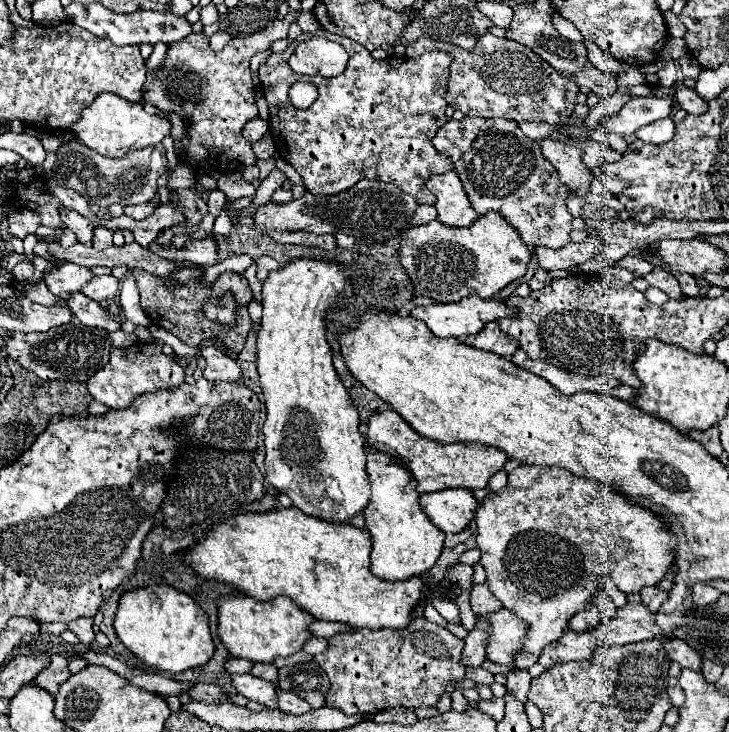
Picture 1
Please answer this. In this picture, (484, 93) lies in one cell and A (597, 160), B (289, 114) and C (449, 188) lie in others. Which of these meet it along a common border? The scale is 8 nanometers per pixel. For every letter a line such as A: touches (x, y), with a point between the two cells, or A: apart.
A: apart
B: touches (449, 72)
C: apart

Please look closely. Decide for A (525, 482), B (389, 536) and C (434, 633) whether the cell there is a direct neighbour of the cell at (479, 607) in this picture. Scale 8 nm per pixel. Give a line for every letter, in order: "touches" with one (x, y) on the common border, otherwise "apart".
A: touches (494, 595)
B: apart
C: apart

